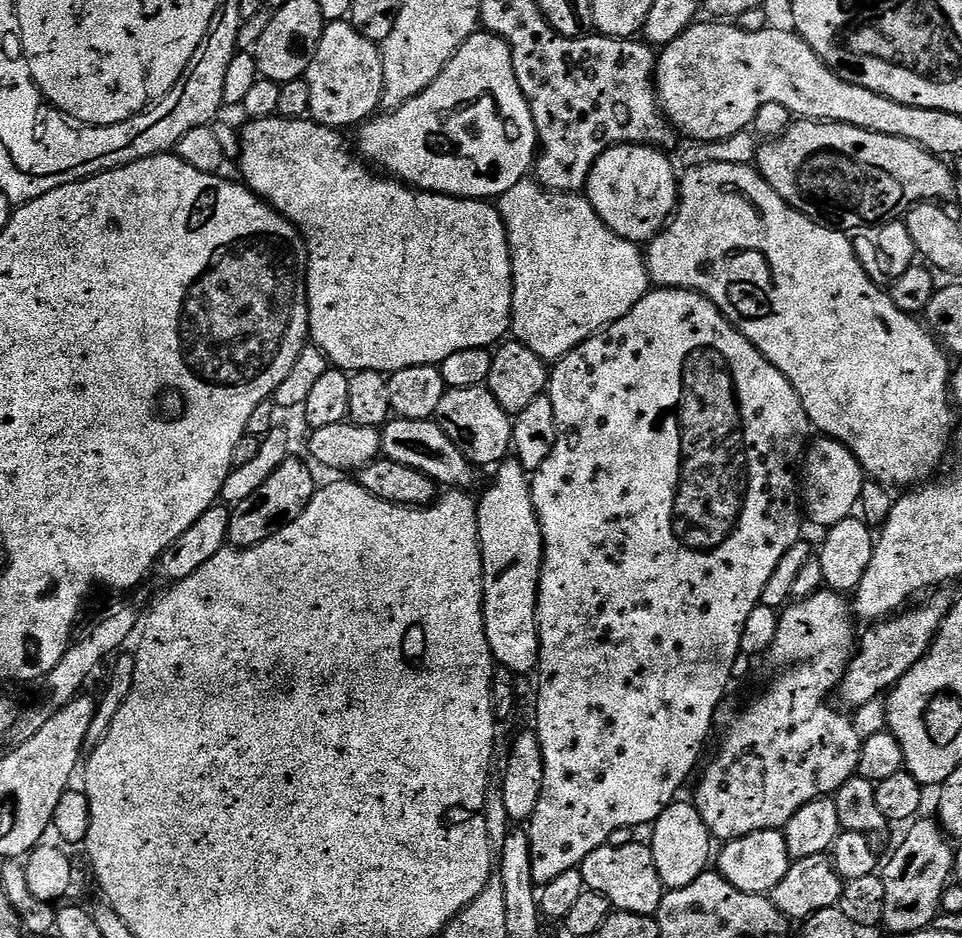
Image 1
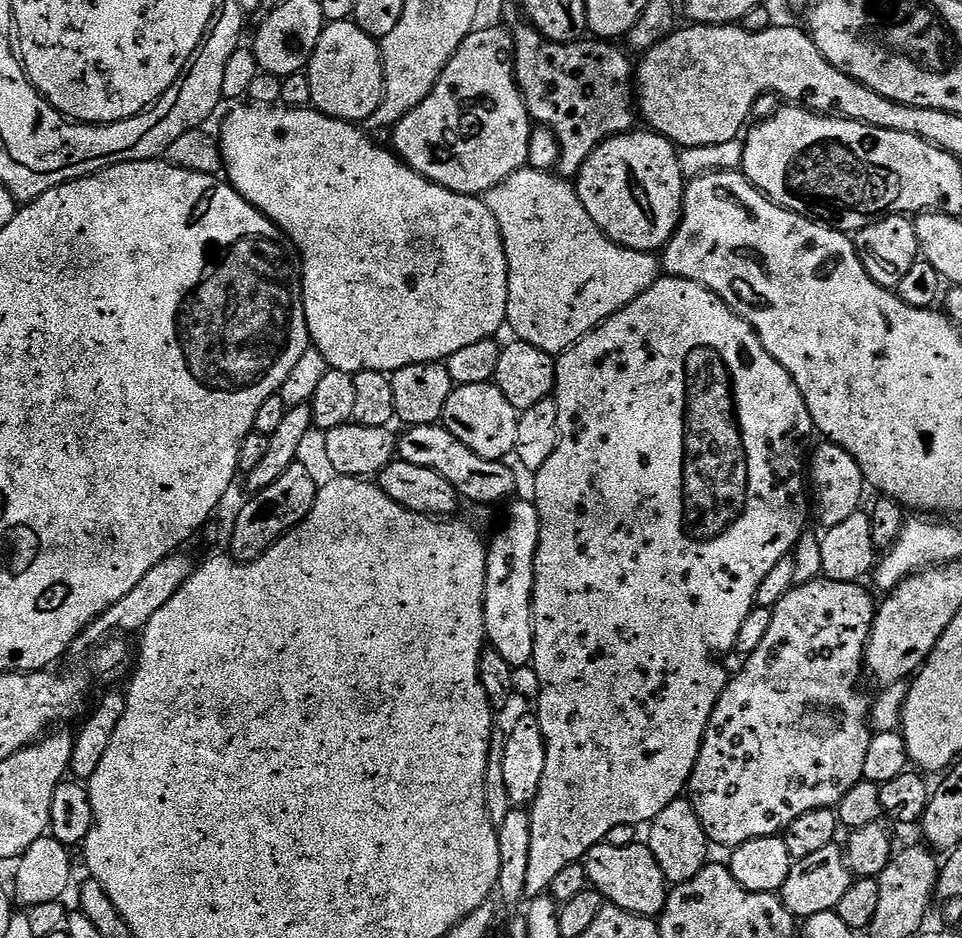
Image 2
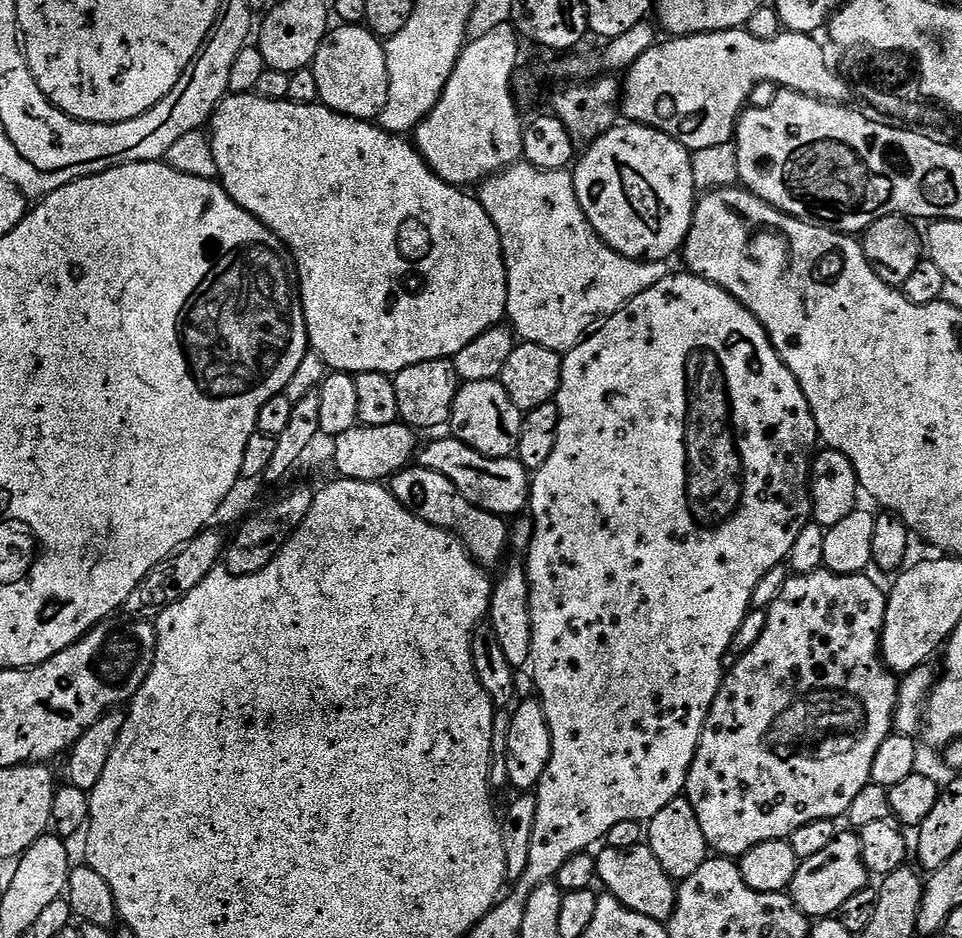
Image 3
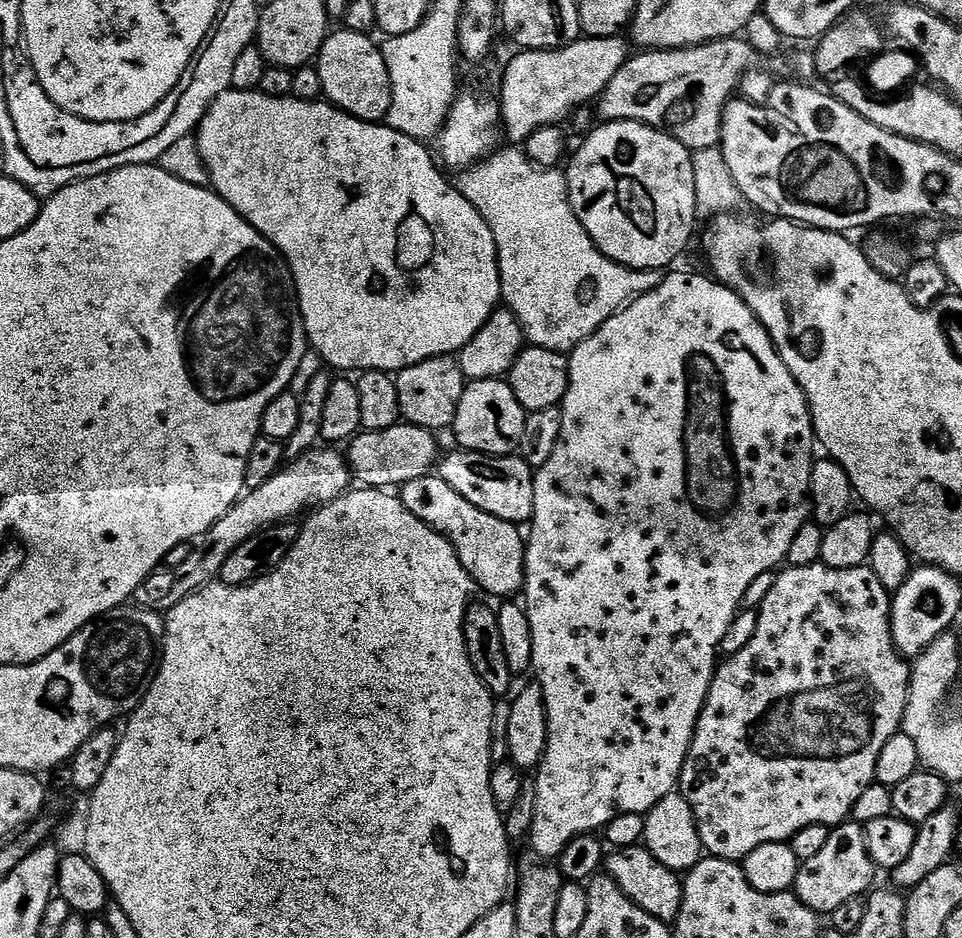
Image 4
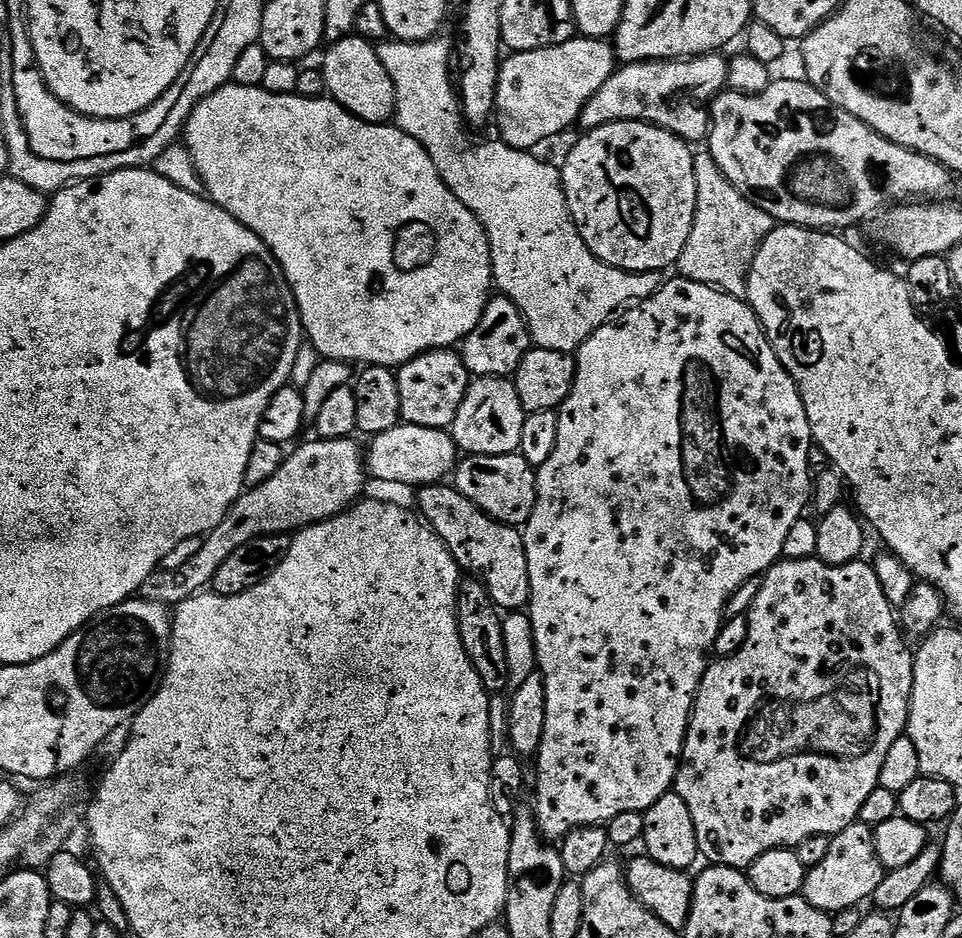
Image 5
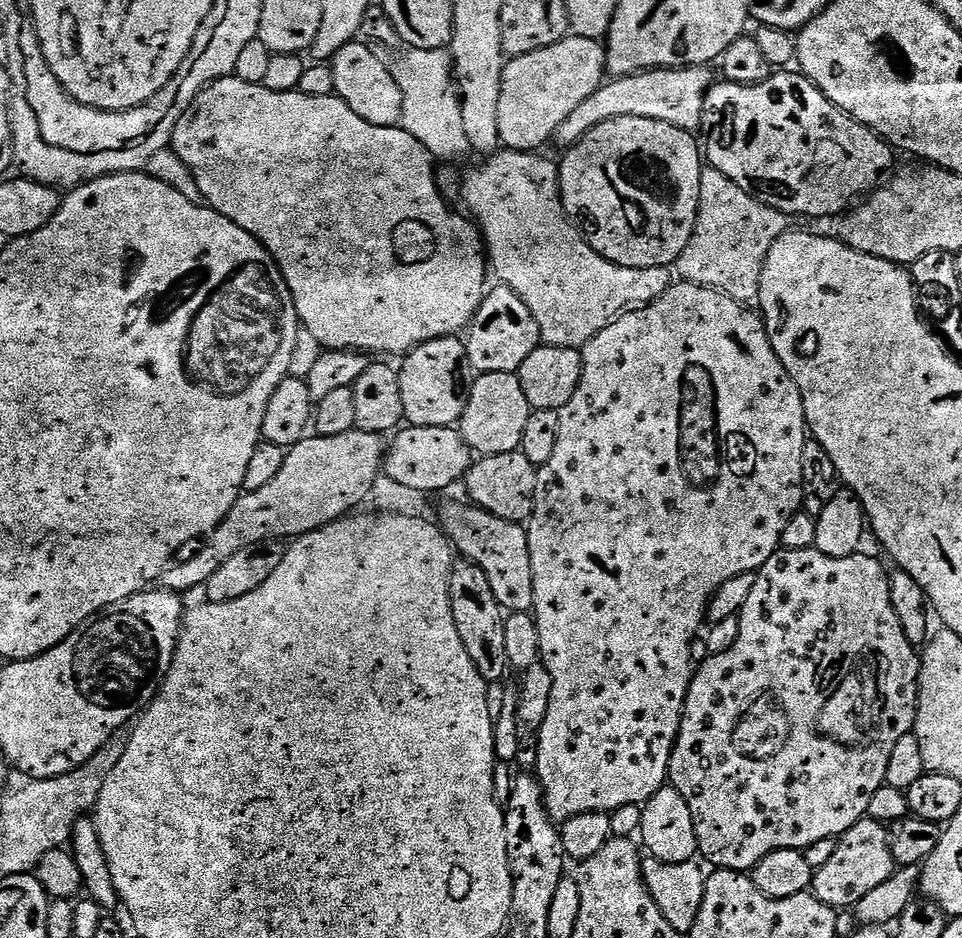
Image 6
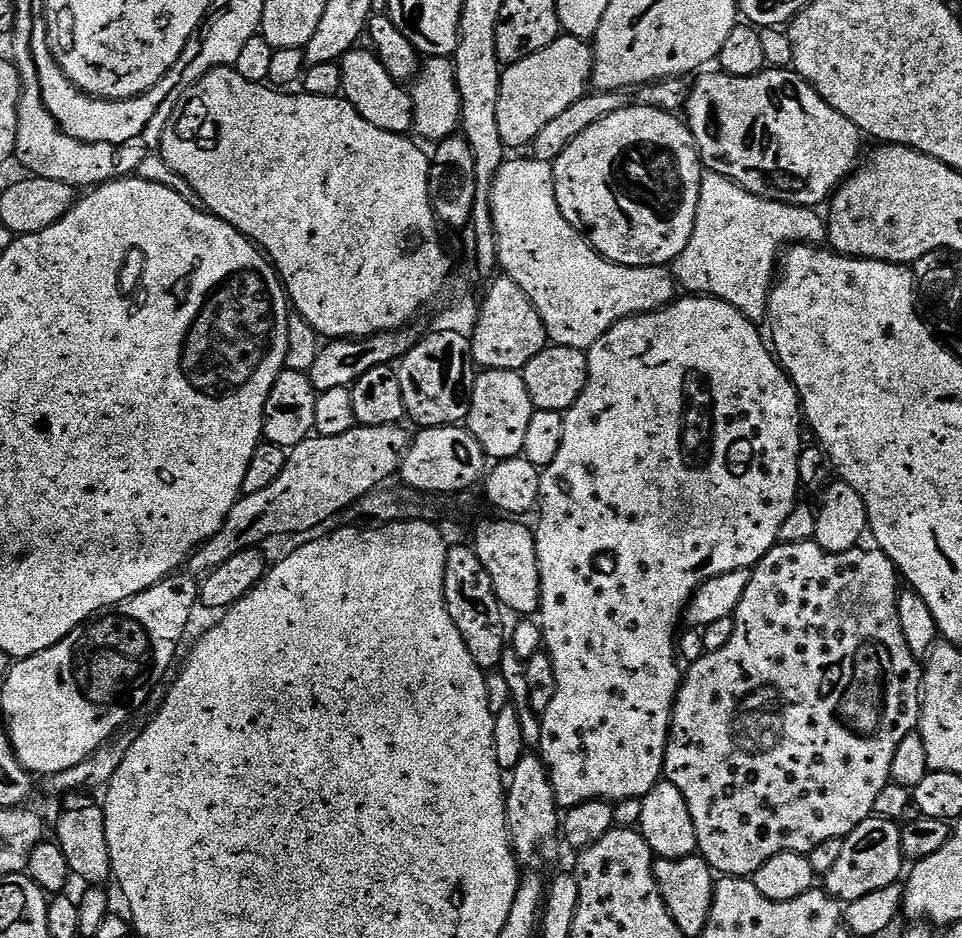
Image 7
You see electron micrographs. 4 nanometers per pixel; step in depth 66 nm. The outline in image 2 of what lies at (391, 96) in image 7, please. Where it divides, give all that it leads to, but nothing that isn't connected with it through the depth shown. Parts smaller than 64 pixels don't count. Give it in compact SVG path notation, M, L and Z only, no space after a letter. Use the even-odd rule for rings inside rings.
M355 19L325 23L306 75L310 82L311 107L339 120L367 122L384 97L384 63L379 43L361 30Z

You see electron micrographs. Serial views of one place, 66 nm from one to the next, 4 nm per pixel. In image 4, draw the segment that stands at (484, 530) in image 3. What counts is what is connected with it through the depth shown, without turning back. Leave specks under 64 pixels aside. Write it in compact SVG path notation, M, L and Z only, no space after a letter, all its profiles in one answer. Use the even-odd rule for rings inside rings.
M429 474L420 478L414 478L414 482L406 482L399 489L399 498L406 506L406 510L410 510L410 514L414 514L414 518L418 518L422 522L426 522L433 528L435 532L441 534L449 540L454 546L454 550L458 554L458 562L462 562L462 566L472 576L473 585L477 589L480 588L484 592L489 592L492 596L504 596L500 598L516 598L524 591L524 549L526 547L526 536L517 525L506 522L502 518L494 518L494 514L486 514L486 510L478 510L478 506L470 506L470 502L466 502L466 498L462 498L462 494L458 494L458 490L454 490L454 486L450 486L450 482L446 482L439 474Z

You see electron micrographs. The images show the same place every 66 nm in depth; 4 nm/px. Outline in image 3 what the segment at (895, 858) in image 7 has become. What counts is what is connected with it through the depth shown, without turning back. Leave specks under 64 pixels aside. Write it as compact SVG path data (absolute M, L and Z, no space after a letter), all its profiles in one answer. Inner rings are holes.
M840 830L830 846L825 846L818 854L797 863L790 885L790 895L804 916L835 917L847 899L858 894L858 890L869 887L869 884L870 874L862 862L859 835L852 830Z

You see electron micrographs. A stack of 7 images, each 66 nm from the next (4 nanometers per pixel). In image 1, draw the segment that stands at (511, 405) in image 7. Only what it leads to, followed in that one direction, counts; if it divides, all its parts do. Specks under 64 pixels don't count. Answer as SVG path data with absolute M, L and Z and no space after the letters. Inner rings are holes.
M487 387L447 389L442 402L438 402L434 419L450 438L450 442L457 444L464 451L464 457L474 466L496 466L509 455L513 417L502 410L502 406L498 406L494 394Z

